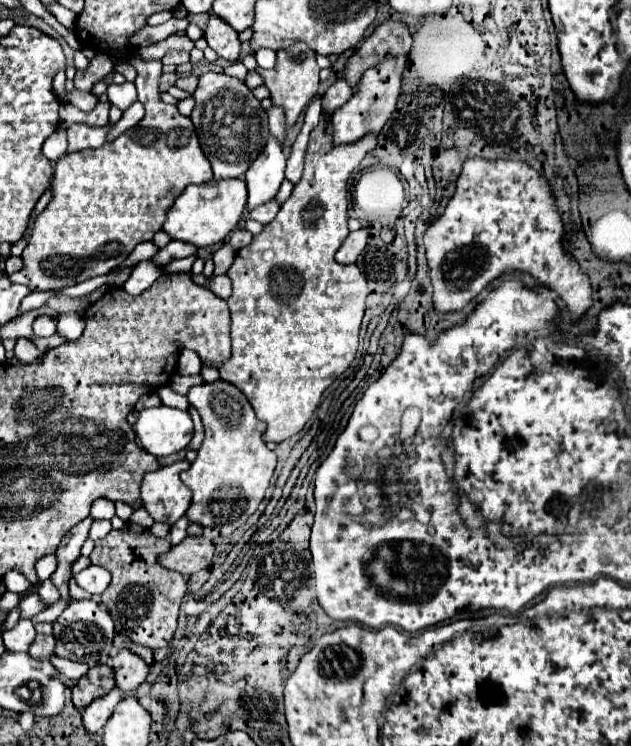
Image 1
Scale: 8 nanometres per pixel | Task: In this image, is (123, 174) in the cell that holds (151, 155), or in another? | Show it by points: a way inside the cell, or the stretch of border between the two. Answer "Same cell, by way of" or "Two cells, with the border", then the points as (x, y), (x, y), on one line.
Same cell, by way of (141, 159)

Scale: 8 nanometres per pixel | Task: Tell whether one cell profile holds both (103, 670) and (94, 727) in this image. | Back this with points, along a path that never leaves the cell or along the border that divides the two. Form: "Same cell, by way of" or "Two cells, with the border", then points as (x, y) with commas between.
Two cells, with the border (82, 711), (84, 708), (87, 708), (93, 701), (96, 701), (99, 697), (107, 695), (107, 693), (109, 693), (109, 691), (112, 691), (116, 686)

